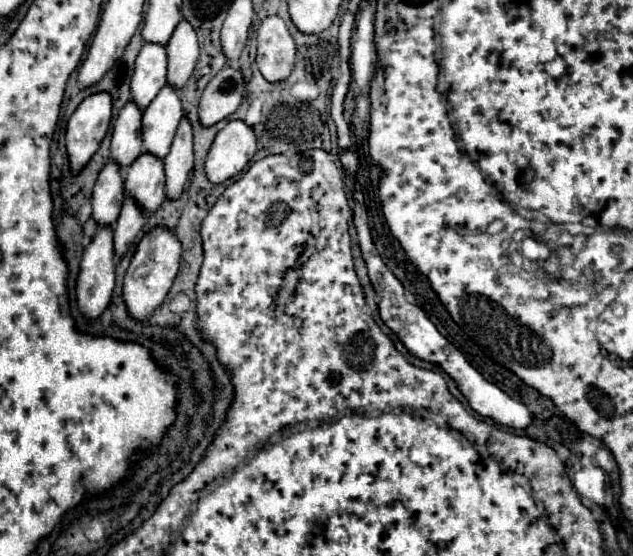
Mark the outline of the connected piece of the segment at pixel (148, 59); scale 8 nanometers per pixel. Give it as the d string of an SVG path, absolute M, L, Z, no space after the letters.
M144 42L134 68L134 78L130 84L132 100L144 110L158 90L166 84L166 66L168 56L166 48L162 44L148 44Z

